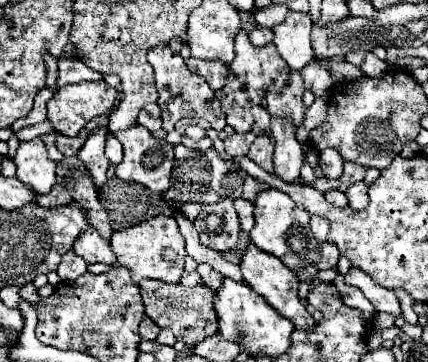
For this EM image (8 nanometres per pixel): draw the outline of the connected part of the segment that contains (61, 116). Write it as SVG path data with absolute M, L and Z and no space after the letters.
M107 82L67 84L67 86L61 86L55 92L55 96L47 102L47 118L49 118L51 126L55 128L55 132L59 132L63 136L77 136L91 118L111 112L115 96L117 96L117 90L113 86L109 86Z

